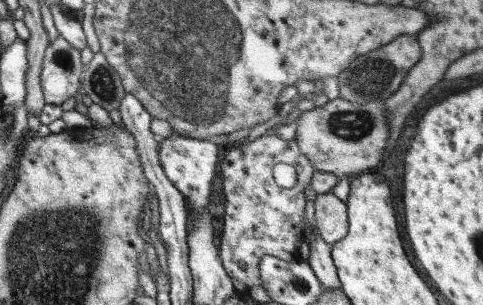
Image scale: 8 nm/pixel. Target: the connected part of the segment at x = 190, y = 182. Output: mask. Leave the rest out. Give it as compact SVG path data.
M178 134L158 139L161 139L158 159L165 176L184 196L188 206L196 211L202 211L210 202L211 184L217 171L217 162L219 162L219 146L211 141L187 138Z

